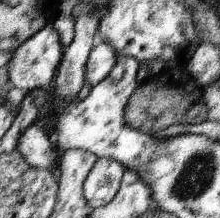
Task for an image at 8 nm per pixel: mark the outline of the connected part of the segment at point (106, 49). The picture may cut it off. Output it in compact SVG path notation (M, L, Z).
M98 40L97 44L93 46L85 66L87 84L91 84L93 87L100 84L101 80L107 78L109 72L113 70L113 66L117 64L117 57L113 44Z

